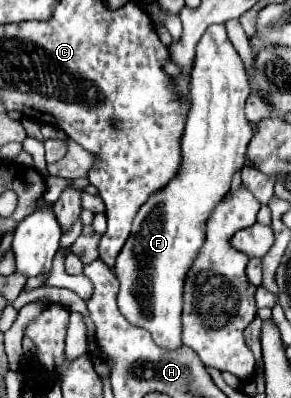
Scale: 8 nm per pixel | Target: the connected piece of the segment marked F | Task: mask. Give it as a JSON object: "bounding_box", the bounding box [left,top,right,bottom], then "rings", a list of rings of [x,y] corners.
{"bounding_box":[115,25,251,351],"rings":[[[213,25],[205,31],[201,41],[197,43],[197,55],[193,61],[191,81],[189,81],[189,95],[191,95],[191,113],[187,119],[185,135],[183,135],[183,165],[173,183],[159,193],[155,193],[137,213],[133,221],[133,231],[121,249],[117,263],[115,263],[115,275],[121,283],[119,291],[119,311],[123,317],[137,327],[143,327],[151,333],[153,341],[167,351],[179,349],[181,343],[181,305],[183,305],[183,283],[189,267],[193,265],[193,259],[197,257],[201,243],[205,241],[205,223],[209,219],[209,213],[217,201],[223,199],[223,195],[231,187],[233,173],[245,165],[245,151],[249,145],[251,123],[245,119],[243,107],[245,99],[249,97],[249,83],[245,75],[245,67],[241,57],[237,55],[235,47],[231,45],[225,25]]]}

